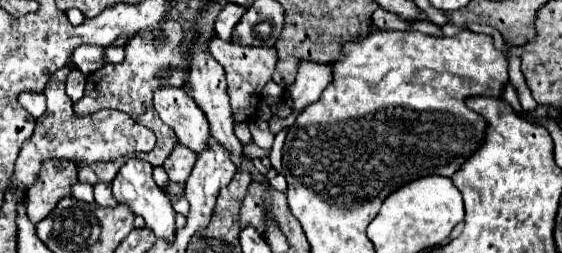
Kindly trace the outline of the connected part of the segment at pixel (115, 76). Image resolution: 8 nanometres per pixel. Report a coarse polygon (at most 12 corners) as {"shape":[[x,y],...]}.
{"shape":[[182,26],[134,36],[120,64],[92,72],[76,114],[114,108],[156,134],[142,154],[162,166],[178,138],[154,106],[182,86]]}

